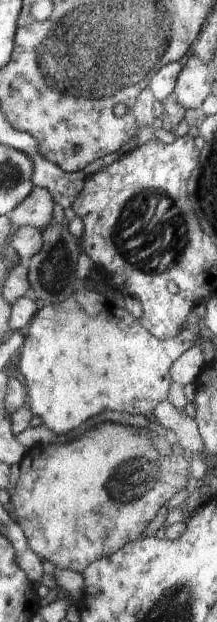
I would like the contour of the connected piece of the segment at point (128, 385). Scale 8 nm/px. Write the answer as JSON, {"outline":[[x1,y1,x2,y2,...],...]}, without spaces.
{"outline":[[79,287,76,292,69,296,68,299,59,302,58,304,45,304,43,306,39,305,36,314,30,322,30,327,28,328,28,333,24,339,24,344,19,350,16,356,16,363,18,365,16,373,21,378,21,381,25,383,27,388,28,398,30,398,30,408,36,419,36,423,42,423,46,425,50,430,56,434,68,434,70,430,78,428,82,422,90,420,92,416,100,414,102,410,114,410,114,412,128,412,128,414,148,414,152,412,158,404,162,401,166,401,166,396,169,396,168,390,170,390,173,380,169,376,169,370,171,364,179,357,184,354,189,348,196,344,200,344,198,341,198,329,197,328,186,328,176,338,173,339,159,339,155,337,153,333,149,332,149,329,145,328,145,325,140,324,140,319,136,320,134,316,130,316,130,312,127,309,116,307,116,314,112,314,106,306,106,295,93,291,85,287]]}

